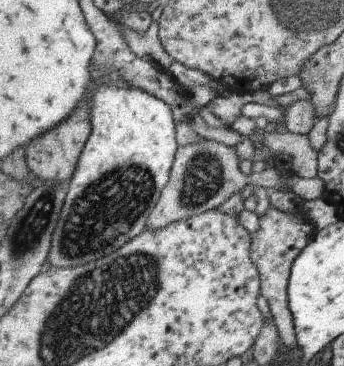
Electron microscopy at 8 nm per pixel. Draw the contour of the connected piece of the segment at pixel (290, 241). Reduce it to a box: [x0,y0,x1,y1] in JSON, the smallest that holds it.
[251,206,316,350]

